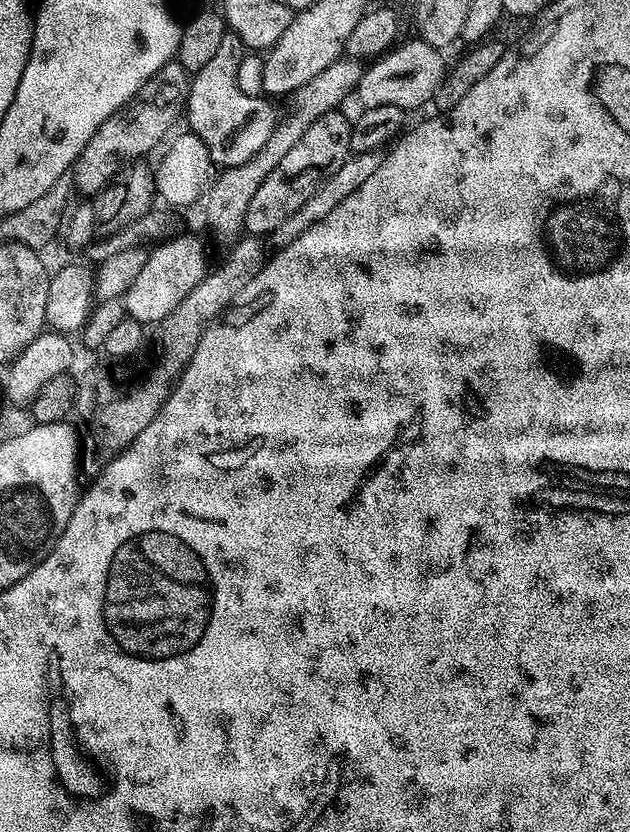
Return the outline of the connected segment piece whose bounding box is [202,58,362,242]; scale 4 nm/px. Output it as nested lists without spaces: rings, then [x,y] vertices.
[[[341,58],[335,60],[330,66],[326,66],[326,70],[322,70],[322,74],[318,74],[318,78],[310,78],[310,82],[306,82],[306,86],[291,93],[292,105],[289,106],[288,113],[285,116],[283,113],[279,117],[276,128],[266,138],[263,146],[256,151],[254,158],[233,168],[223,169],[219,173],[221,176],[217,175],[209,183],[202,197],[202,205],[204,204],[204,216],[208,219],[208,228],[218,239],[232,242],[244,232],[244,219],[246,210],[250,207],[250,198],[254,198],[258,186],[262,186],[262,182],[266,182],[266,174],[270,174],[270,170],[274,170],[274,166],[278,166],[278,162],[282,162],[282,158],[294,146],[294,142],[298,142],[298,138],[302,138],[302,134],[306,134],[306,130],[310,130],[310,126],[319,116],[337,111],[341,107],[340,103],[347,96],[351,97],[355,93],[361,71],[361,61],[351,58]]]

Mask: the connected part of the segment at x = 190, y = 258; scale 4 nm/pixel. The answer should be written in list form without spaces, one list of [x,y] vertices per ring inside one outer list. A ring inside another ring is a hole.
[[[177,234],[162,244],[155,245],[148,252],[146,266],[142,266],[134,286],[122,297],[124,311],[133,320],[145,326],[159,325],[160,321],[202,282],[206,275],[204,268],[204,244],[196,236]]]

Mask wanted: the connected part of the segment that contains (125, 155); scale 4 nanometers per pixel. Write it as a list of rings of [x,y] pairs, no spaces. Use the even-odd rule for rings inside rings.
[[[179,62],[162,66],[138,90],[136,97],[126,106],[122,106],[86,142],[82,154],[78,154],[75,164],[70,171],[75,191],[85,192],[88,198],[95,197],[116,177],[121,168],[139,161],[144,155],[167,134],[176,119],[181,119],[188,98],[189,73]]]

